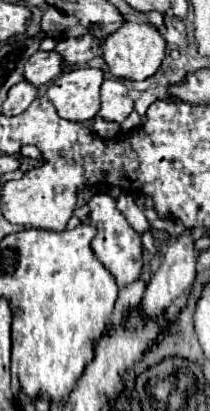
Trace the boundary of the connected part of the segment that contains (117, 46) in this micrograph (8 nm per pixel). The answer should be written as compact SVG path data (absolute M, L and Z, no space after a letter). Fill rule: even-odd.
M124 20L122 26L102 42L102 56L116 78L146 80L160 68L164 60L164 48L166 48L166 40L160 36L160 32L152 24L136 24L136 22Z

